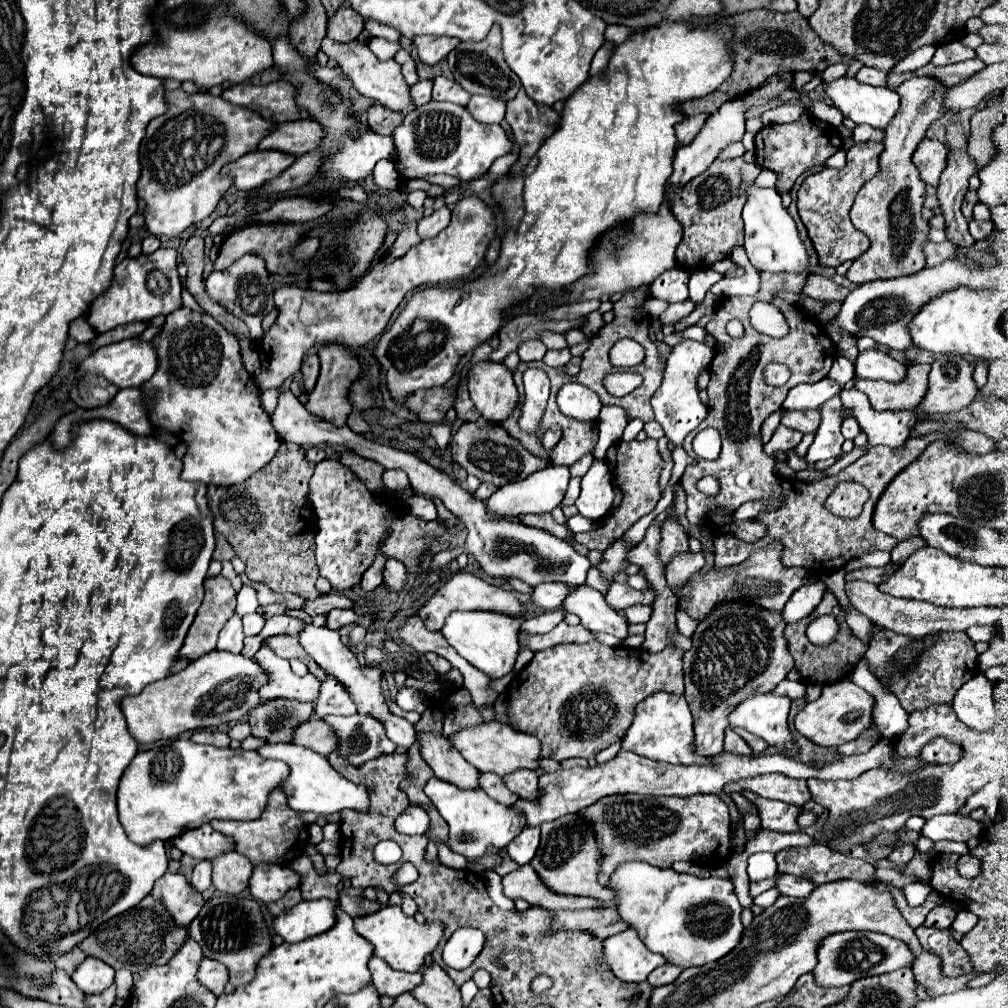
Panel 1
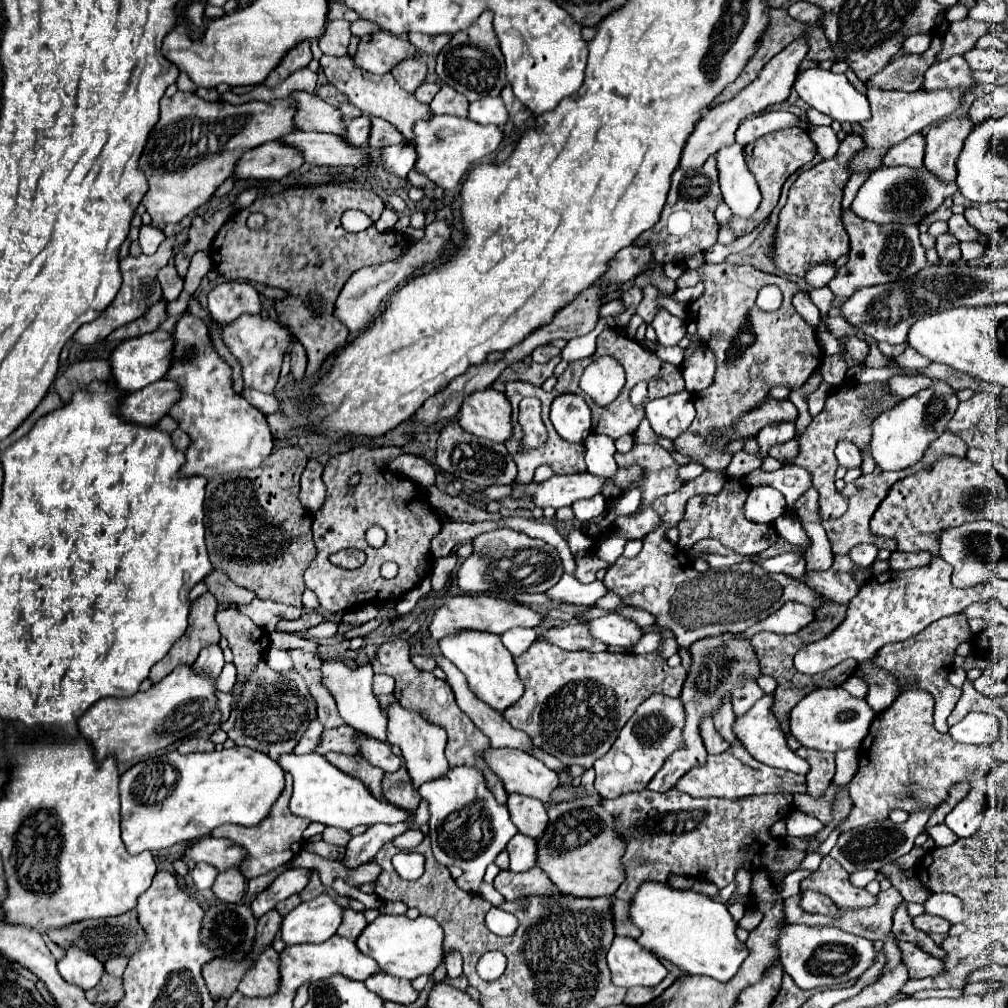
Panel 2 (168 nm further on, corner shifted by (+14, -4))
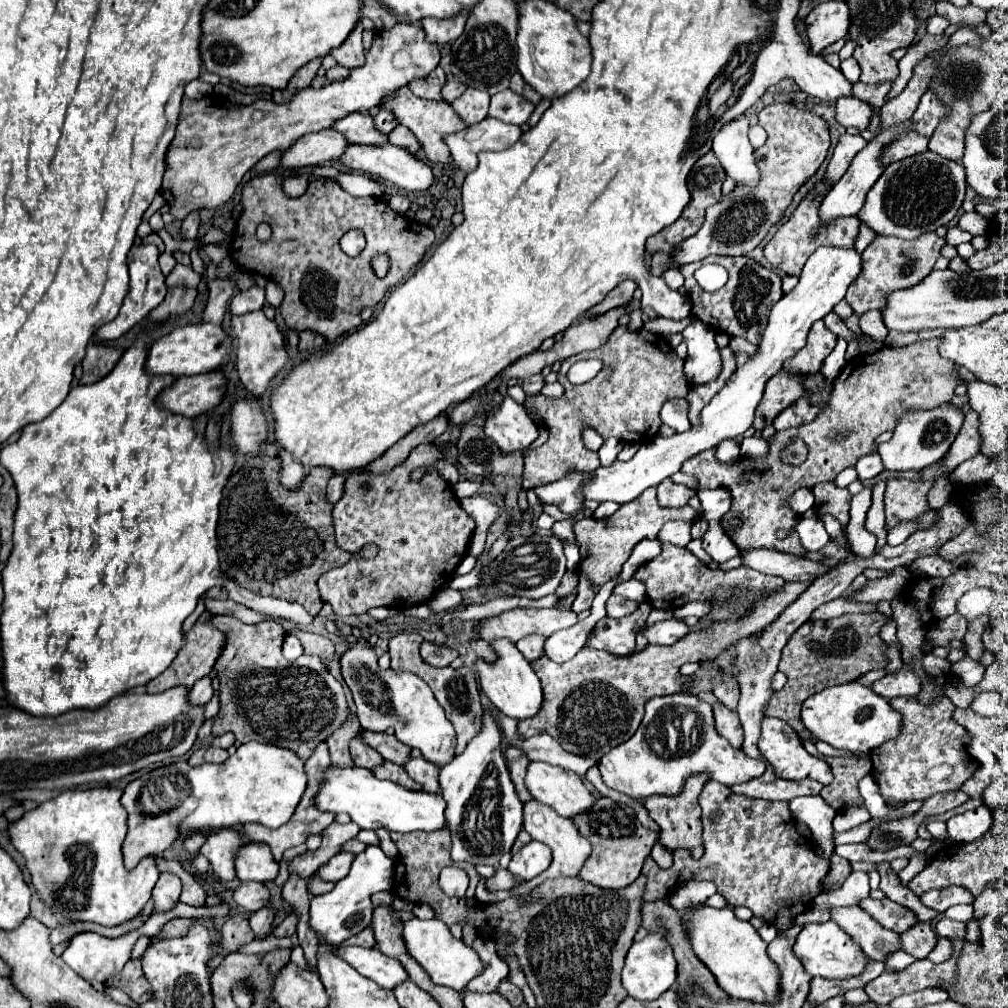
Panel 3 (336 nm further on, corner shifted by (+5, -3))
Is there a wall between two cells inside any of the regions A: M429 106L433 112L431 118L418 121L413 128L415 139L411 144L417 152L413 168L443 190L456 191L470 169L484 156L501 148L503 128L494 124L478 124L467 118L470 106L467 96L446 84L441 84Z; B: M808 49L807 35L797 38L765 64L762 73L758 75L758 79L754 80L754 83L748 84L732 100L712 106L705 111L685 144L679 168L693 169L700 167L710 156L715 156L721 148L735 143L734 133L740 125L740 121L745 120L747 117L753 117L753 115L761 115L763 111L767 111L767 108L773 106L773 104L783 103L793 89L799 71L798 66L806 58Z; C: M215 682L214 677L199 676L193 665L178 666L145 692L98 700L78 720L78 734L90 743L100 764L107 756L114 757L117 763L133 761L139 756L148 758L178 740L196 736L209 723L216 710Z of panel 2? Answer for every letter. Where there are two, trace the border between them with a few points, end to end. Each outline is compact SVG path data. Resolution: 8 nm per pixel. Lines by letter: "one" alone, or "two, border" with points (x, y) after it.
A: two, border (433, 115), (450, 114), (466, 118)
B: one
C: one

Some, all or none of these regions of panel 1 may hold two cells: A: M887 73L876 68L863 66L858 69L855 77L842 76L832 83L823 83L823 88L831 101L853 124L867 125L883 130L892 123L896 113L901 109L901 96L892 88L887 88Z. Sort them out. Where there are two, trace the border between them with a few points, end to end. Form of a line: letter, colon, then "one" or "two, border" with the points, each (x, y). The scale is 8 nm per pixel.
A: two, border (854, 79), (869, 83), (884, 87)

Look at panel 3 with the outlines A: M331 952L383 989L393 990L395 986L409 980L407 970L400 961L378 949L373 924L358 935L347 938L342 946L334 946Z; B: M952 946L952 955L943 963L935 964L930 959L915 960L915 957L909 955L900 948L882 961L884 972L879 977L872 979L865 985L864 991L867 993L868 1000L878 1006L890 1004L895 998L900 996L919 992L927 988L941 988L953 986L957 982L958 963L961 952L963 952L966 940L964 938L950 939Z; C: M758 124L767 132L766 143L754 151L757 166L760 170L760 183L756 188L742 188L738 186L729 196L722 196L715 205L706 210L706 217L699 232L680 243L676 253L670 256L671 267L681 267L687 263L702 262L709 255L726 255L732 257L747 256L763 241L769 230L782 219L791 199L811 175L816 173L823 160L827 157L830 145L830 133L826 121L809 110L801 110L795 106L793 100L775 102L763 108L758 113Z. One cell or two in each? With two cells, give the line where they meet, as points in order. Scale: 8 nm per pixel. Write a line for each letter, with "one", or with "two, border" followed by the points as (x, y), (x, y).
A: two, border (342, 946), (359, 945), (376, 946)
B: two, border (916, 960), (902, 969), (884, 972)
C: one

